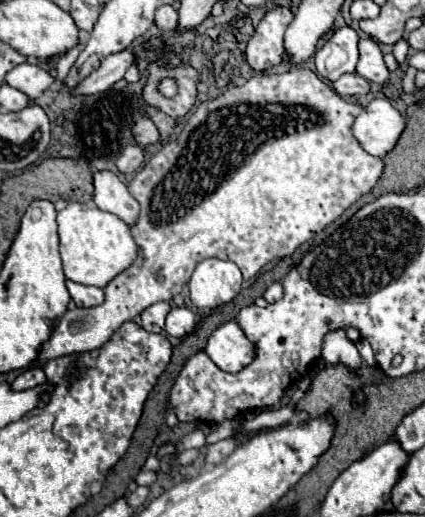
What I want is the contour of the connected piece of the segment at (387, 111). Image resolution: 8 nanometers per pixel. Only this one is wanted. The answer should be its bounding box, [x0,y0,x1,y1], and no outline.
[353,99,405,157]

